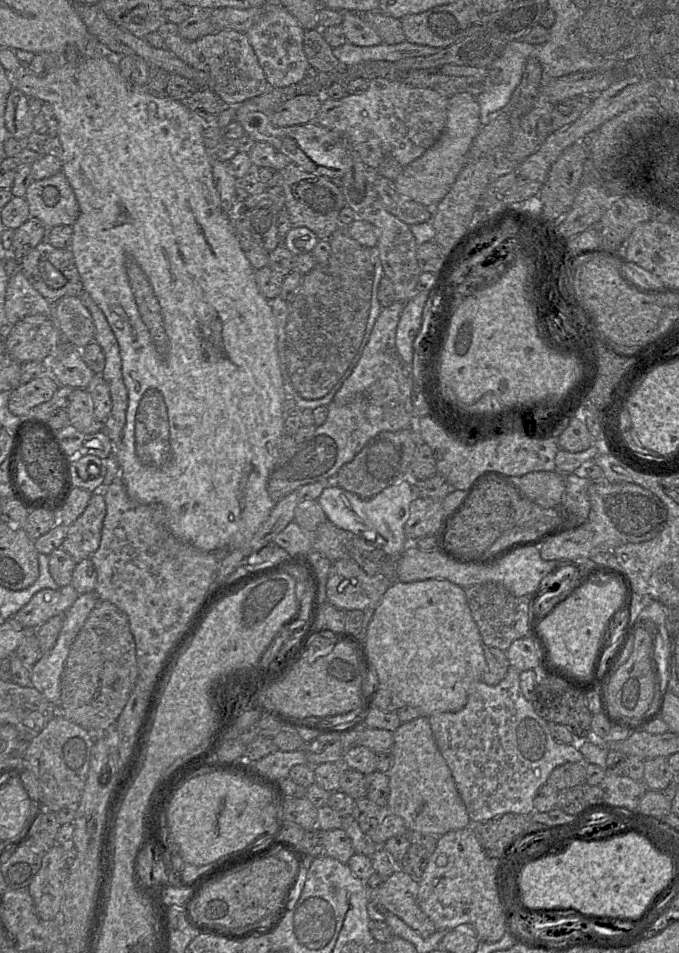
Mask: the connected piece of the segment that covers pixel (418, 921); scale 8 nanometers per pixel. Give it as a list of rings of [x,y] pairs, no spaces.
[[[397,868],[379,887],[369,888],[369,901],[378,901],[421,936],[428,937],[437,930],[418,905],[418,890],[418,880]]]

